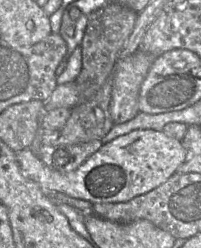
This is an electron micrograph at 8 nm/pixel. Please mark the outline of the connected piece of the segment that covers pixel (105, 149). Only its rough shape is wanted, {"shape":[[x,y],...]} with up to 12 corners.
{"shape":[[137,129],[103,144],[76,170],[16,152],[43,191],[127,202],[166,182],[182,142]]}

